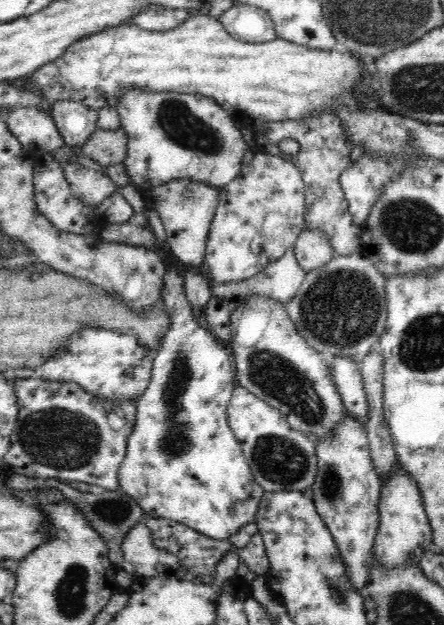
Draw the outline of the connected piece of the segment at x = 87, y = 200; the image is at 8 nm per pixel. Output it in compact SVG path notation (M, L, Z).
M78 163L63 164L62 167L72 193L85 205L98 206L117 191L117 186L104 171L83 167Z

